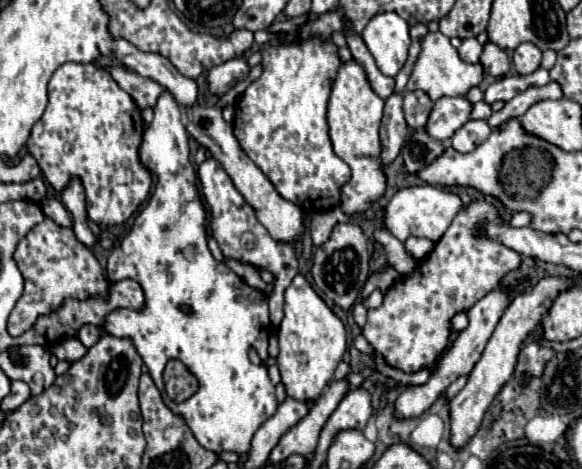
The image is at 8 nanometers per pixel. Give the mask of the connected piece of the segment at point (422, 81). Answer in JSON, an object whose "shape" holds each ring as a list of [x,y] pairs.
{"shape":[[[429,32],[423,38],[423,48],[407,82],[407,90],[423,90],[435,102],[441,96],[465,96],[473,86],[479,86],[481,78],[483,78],[481,64],[463,62],[447,36],[443,36],[441,32]]]}

